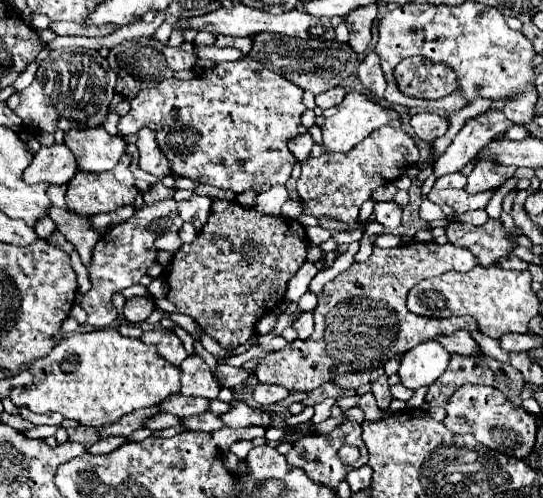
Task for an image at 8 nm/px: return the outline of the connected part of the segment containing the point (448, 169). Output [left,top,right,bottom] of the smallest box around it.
[433,109,513,177]

